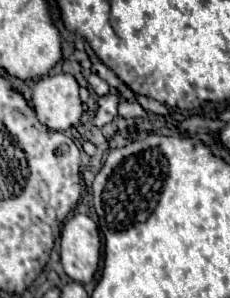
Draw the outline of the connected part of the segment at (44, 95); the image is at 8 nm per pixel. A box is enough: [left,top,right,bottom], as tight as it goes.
[32,74,82,130]

